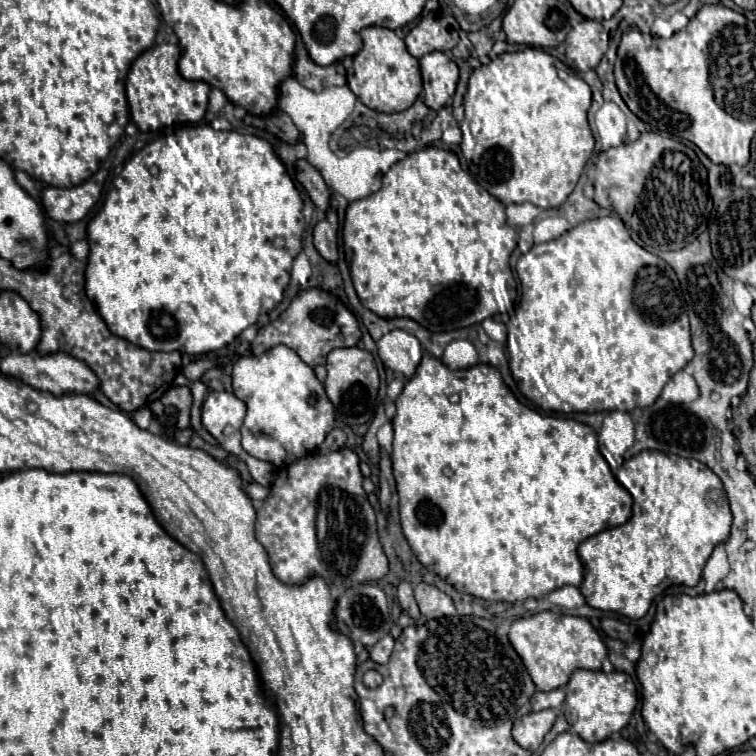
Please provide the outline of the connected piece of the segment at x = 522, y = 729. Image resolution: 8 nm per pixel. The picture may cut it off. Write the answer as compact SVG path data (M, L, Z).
M540 710L540 712L530 712L526 716L522 716L520 720L514 722L512 728L512 738L518 746L522 746L524 750L534 752L540 744L542 744L542 734L546 736L546 732L552 728L556 720L554 710Z

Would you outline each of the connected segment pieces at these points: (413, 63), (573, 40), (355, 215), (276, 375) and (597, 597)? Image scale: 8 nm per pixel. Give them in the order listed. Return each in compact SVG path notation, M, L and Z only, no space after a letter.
M370 26L364 28L360 36L364 40L364 46L354 56L354 66L348 72L348 88L356 94L360 102L364 102L372 110L386 114L404 112L422 92L418 60L406 50L404 40L390 28Z
M585 18L566 36L566 64L576 72L596 68L608 50L609 39L600 21Z
M428 146L420 152L408 154L404 160L396 162L384 176L382 176L382 186L378 192L362 198L362 200L354 200L350 202L350 206L346 208L346 218L344 218L344 226L342 226L342 242L344 242L344 254L346 260L350 264L350 276L354 282L354 288L358 292L358 298L362 302L362 306L366 306L368 310L376 312L382 318L396 318L396 316L406 316L416 320L420 326L424 326L430 332L450 332L450 330L458 330L458 328L466 328L472 324L478 324L490 316L498 314L498 306L496 300L492 296L492 276L488 272L488 264L496 262L496 260L508 260L512 250L516 248L516 230L510 228L506 224L506 214L504 214L504 204L494 198L492 194L488 194L484 188L480 188L462 168L458 162L458 156L450 150L442 150L436 146Z
M278 344L260 356L240 356L232 368L232 390L234 396L246 404L246 418L240 428L242 448L250 456L274 466L286 466L298 458L304 458L318 444L322 444L324 436L334 428L334 408L326 396L324 384L316 378L314 370L288 346Z
M658 450L640 452L624 460L622 468L616 472L616 480L632 494L634 514L626 524L598 532L578 546L578 556L586 568L580 592L588 606L612 610L636 620L648 612L654 596L662 594L668 586L696 586L700 582L704 564L714 546L726 542L730 536L732 514L720 478L706 464L692 458L670 456Z

